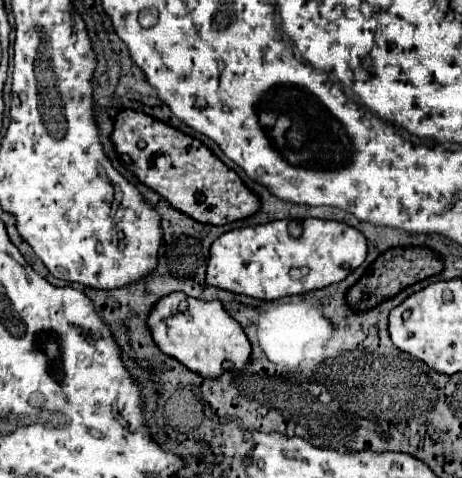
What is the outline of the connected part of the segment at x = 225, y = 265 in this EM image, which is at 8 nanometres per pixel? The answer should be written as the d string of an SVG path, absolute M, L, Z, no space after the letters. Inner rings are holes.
M276 220L262 226L236 228L222 234L210 248L205 282L234 294L260 300L278 300L292 294L304 294L316 288L344 280L366 260L366 238L360 230L336 220L304 220L304 234L294 240L288 236L288 220ZM292 268L308 268L298 280L290 276Z

